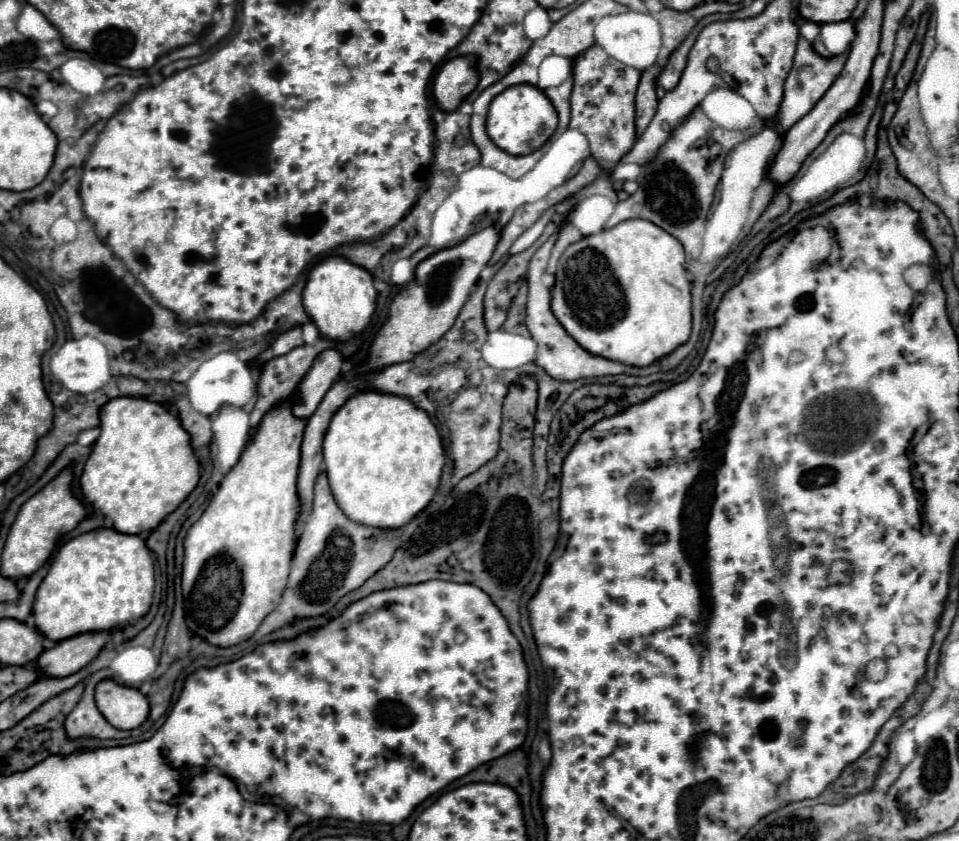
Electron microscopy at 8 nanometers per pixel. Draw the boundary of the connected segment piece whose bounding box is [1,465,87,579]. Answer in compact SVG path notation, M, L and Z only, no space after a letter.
M73 465L65 467L53 481L49 481L39 493L35 493L21 505L1 555L1 569L5 569L5 577L19 579L35 573L49 559L57 541L65 533L73 531L77 523L87 515L85 505L73 495L71 485L73 485Z

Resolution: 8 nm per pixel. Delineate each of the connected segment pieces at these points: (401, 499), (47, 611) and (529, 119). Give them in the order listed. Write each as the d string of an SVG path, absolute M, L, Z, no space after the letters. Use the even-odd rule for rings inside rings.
M363 389L333 415L323 441L323 461L333 497L349 519L397 529L433 499L445 453L433 421L411 399Z
M107 527L81 533L59 547L47 577L39 585L33 607L35 625L51 641L63 641L87 631L107 631L125 627L129 621L139 619L149 611L153 599L153 585L155 585L153 557L143 537L125 535Z
M515 85L499 93L489 107L487 115L487 135L491 141L509 155L529 155L543 147L557 129L557 111L545 93L531 85Z

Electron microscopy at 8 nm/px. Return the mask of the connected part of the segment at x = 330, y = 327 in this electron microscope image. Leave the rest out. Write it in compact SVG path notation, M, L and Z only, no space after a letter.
M341 255L325 257L323 261L319 261L309 271L303 289L303 305L307 315L317 325L321 335L333 341L347 341L359 335L367 327L375 311L375 301L377 301L377 291L373 287L371 273Z

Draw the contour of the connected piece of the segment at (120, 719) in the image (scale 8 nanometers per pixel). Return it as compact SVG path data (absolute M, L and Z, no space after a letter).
M103 679L95 687L95 703L101 715L117 729L135 729L149 715L147 697L133 687Z

